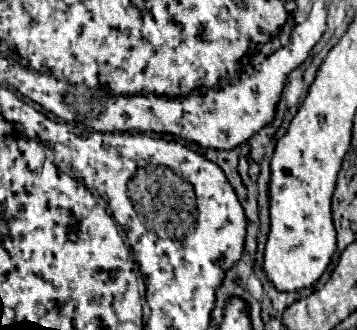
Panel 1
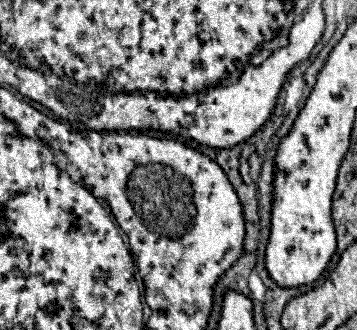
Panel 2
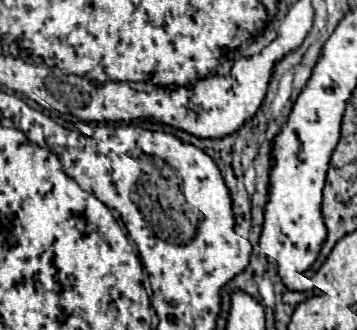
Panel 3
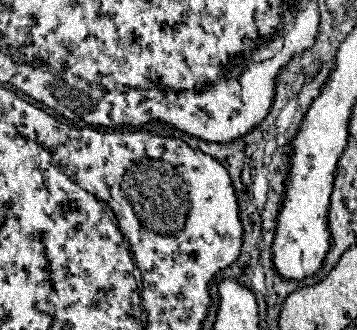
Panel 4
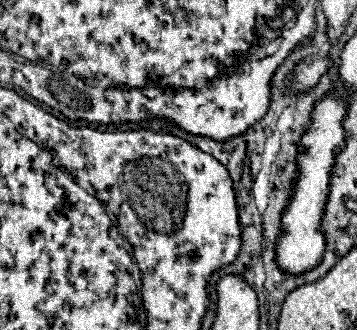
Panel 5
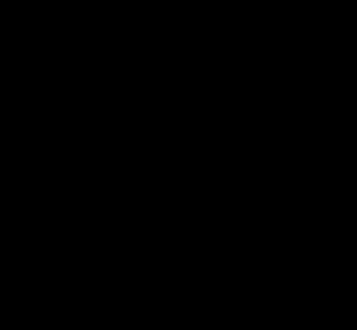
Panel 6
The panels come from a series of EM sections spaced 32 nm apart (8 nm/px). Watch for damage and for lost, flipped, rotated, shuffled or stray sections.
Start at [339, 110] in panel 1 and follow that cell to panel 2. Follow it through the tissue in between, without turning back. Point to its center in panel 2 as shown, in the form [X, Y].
[302, 242]

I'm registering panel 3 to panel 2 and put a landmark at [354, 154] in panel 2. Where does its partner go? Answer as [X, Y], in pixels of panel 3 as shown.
[345, 147]

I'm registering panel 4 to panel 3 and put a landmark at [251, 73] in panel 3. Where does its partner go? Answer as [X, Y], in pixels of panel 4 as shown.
[260, 80]

